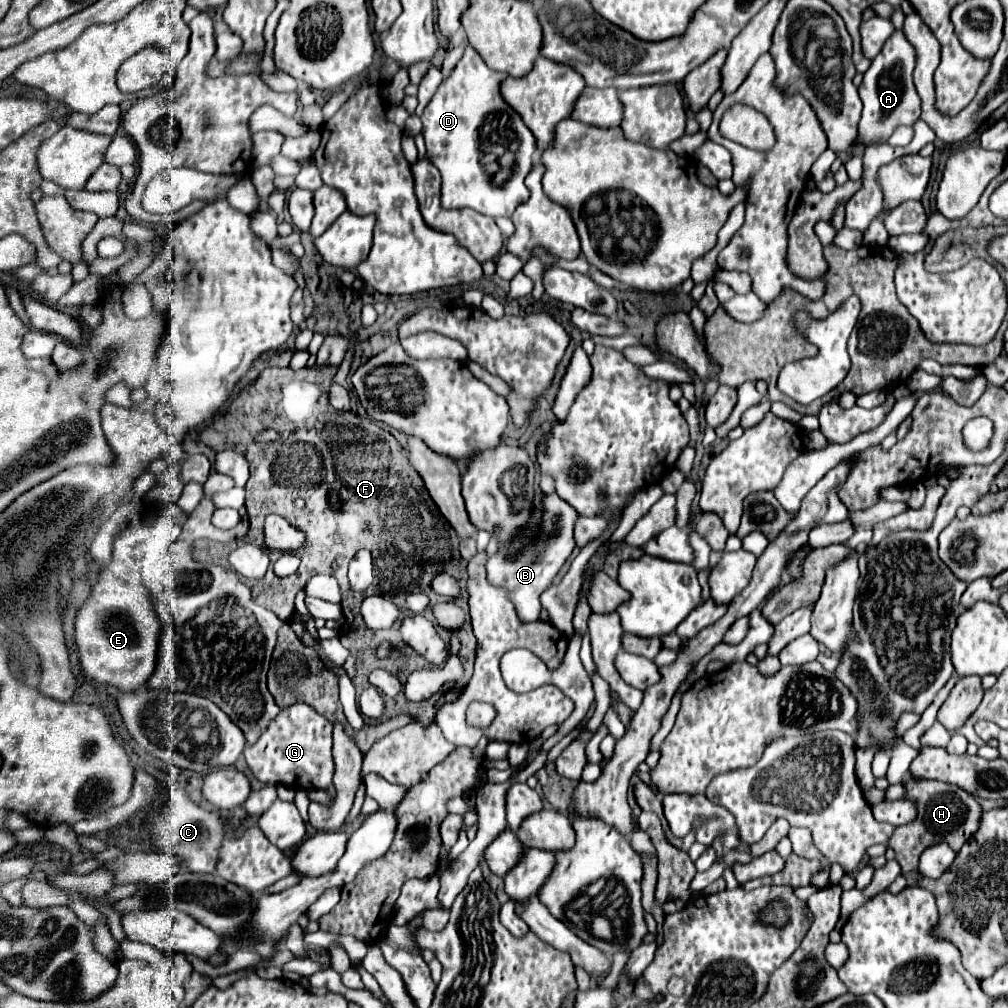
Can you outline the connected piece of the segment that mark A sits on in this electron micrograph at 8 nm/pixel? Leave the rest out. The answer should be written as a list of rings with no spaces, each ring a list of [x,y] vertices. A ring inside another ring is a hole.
[[[895,31],[883,45],[881,53],[873,59],[871,67],[863,75],[859,97],[863,101],[863,115],[859,121],[859,143],[871,143],[877,139],[887,141],[895,127],[913,125],[921,115],[921,99],[913,85],[915,49],[907,43],[903,31]]]

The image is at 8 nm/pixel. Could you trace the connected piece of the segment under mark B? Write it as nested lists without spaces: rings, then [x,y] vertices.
[[[545,495],[541,499],[545,511],[543,511],[543,531],[537,533],[535,539],[531,539],[517,555],[507,557],[505,551],[497,551],[487,561],[487,579],[495,587],[505,587],[509,591],[509,597],[513,599],[513,607],[517,611],[517,617],[523,623],[533,623],[539,619],[541,603],[539,595],[551,585],[557,571],[563,567],[563,563],[569,559],[569,555],[575,549],[573,539],[573,523],[577,519],[577,513],[573,507],[569,507],[559,495]]]

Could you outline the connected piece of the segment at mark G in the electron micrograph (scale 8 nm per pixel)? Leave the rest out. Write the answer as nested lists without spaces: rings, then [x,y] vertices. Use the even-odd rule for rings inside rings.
[[[295,703],[287,709],[281,709],[277,719],[269,723],[269,727],[263,731],[261,739],[251,747],[245,749],[245,761],[253,775],[267,785],[287,785],[287,787],[297,787],[297,789],[329,789],[331,777],[333,777],[333,755],[331,755],[331,731],[333,723],[319,715],[313,707],[305,703]]]

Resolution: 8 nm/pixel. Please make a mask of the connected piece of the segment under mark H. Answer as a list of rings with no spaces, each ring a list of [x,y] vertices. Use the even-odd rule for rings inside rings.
[[[905,781],[907,787],[907,797],[917,801],[919,807],[919,815],[913,823],[909,825],[901,825],[893,831],[891,839],[889,839],[889,847],[895,851],[897,861],[903,869],[905,875],[915,873],[917,871],[917,863],[919,863],[919,855],[925,847],[935,845],[939,841],[951,841],[953,851],[959,851],[961,845],[977,831],[979,825],[979,817],[981,817],[981,807],[975,801],[973,795],[969,795],[967,791],[963,791],[957,785],[951,783],[943,783],[943,781]]]

